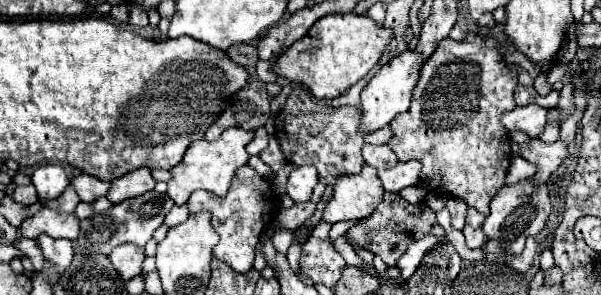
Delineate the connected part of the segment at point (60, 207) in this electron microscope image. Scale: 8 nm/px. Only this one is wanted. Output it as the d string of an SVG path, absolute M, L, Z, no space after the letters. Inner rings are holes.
M69 184L59 198L55 198L55 200L41 200L41 204L47 206L47 208L53 208L57 212L69 212L71 214L71 212L75 212L75 206L79 204L79 196L75 194L75 188Z

